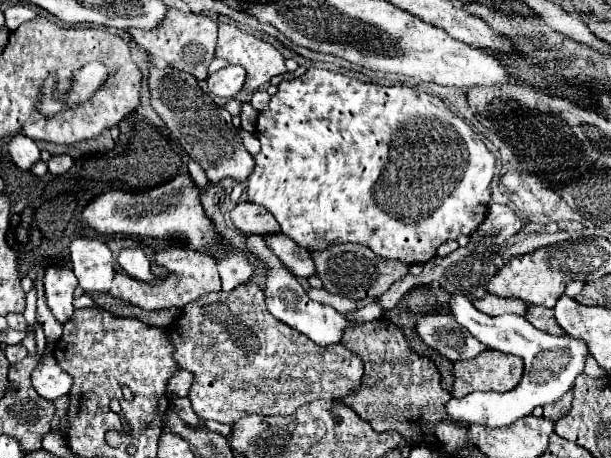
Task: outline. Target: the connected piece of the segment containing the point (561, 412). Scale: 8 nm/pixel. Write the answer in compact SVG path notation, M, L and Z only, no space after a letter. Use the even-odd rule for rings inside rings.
M568 391L568 393L558 401L558 403L546 405L546 407L544 407L544 417L552 419L552 421L562 419L562 417L570 411L570 403L572 403L572 391Z

